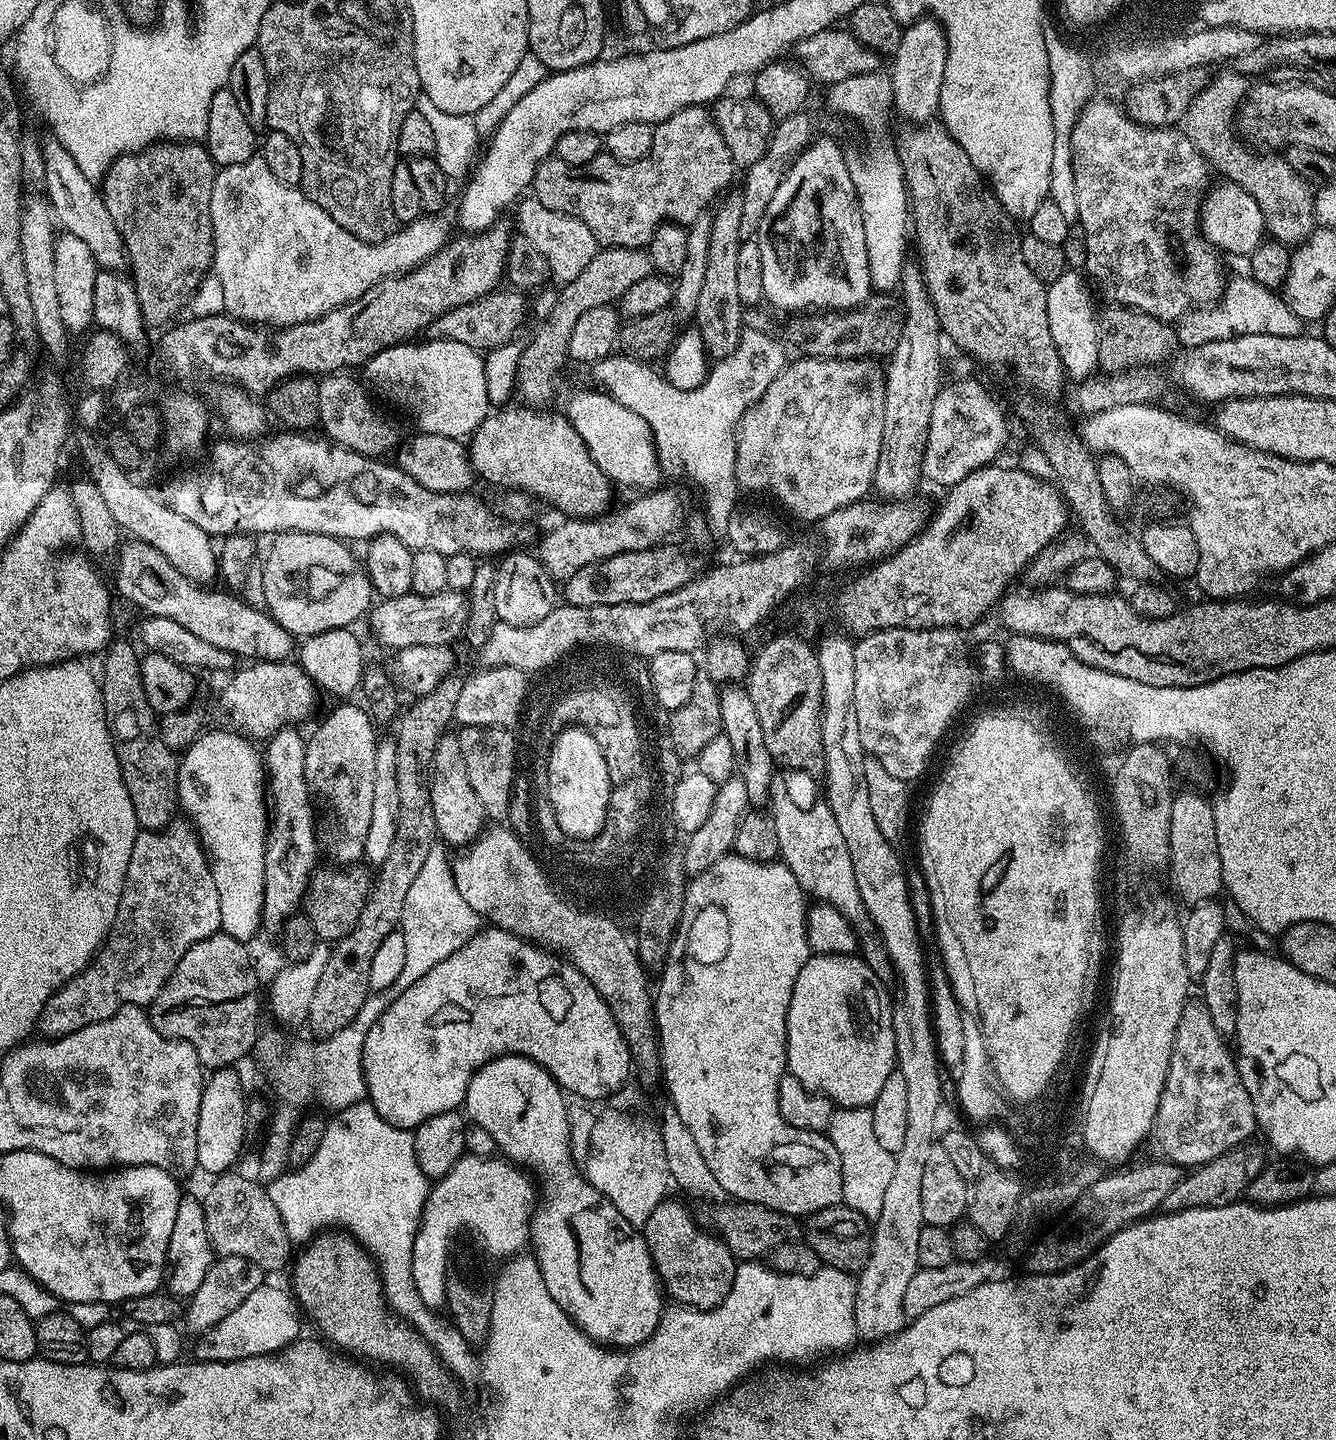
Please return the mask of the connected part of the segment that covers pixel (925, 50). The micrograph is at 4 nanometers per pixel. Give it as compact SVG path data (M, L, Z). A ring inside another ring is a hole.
M935 18L913 20L901 31L895 52L891 53L892 82L891 107L904 122L925 124L940 111L940 91L946 68L948 43L944 28Z

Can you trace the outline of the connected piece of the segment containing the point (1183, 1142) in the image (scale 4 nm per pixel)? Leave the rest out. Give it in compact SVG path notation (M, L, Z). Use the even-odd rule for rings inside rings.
M1199 998L1185 1000L1182 1018L1178 1018L1178 1030L1174 1034L1170 1066L1158 1102L1156 1120L1152 1124L1154 1140L1156 1136L1161 1150L1164 1151L1161 1153L1175 1164L1205 1164L1207 1160L1213 1160L1231 1148L1239 1148L1241 1144L1251 1141L1252 1131L1257 1131L1254 1102L1250 1102L1250 1094L1246 1094L1246 1086L1242 1086L1240 1071L1236 1069L1236 1057L1228 1044L1229 1041L1210 1019L1210 1010L1206 1010L1204 1001Z

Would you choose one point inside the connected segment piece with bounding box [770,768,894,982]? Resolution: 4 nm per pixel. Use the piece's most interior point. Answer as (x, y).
(810, 843)

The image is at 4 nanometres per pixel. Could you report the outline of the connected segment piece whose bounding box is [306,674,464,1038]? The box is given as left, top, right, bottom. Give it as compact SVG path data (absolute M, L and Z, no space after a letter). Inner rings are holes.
M448 676L437 688L430 690L430 694L415 699L412 702L414 704L403 709L395 725L395 775L398 777L399 811L394 843L384 864L379 865L380 877L375 877L368 901L362 906L362 914L354 930L350 930L346 938L331 945L332 953L322 970L318 987L314 990L306 1021L306 1028L309 1028L316 1038L338 1034L338 1030L350 1023L366 1002L372 992L370 966L374 963L374 953L389 943L388 935L391 932L393 934L399 929L406 894L409 893L414 878L418 877L424 867L426 856L432 848L437 847L434 810L430 806L430 774L434 750L440 737L449 731L448 723L451 725L456 718L458 694L462 694L464 685L464 680L458 676Z

